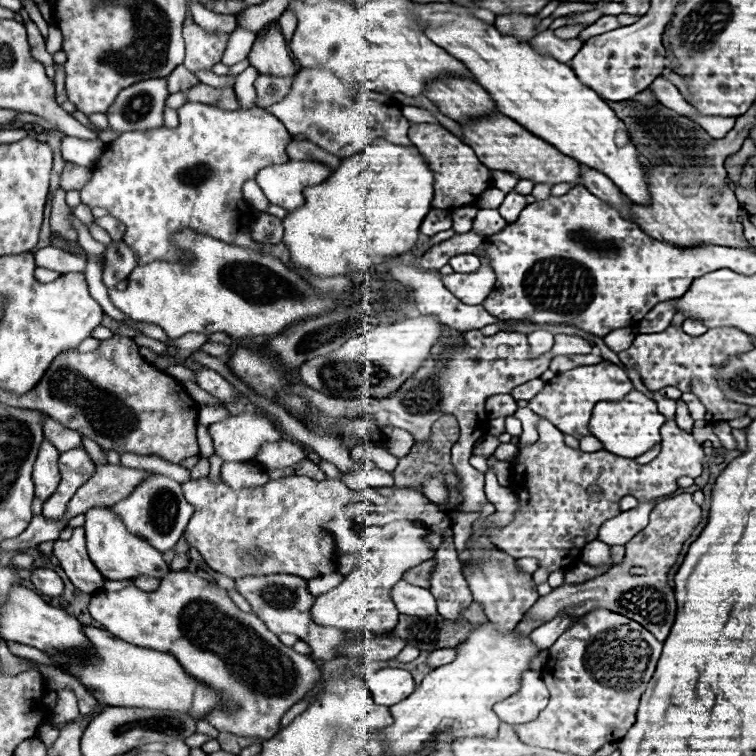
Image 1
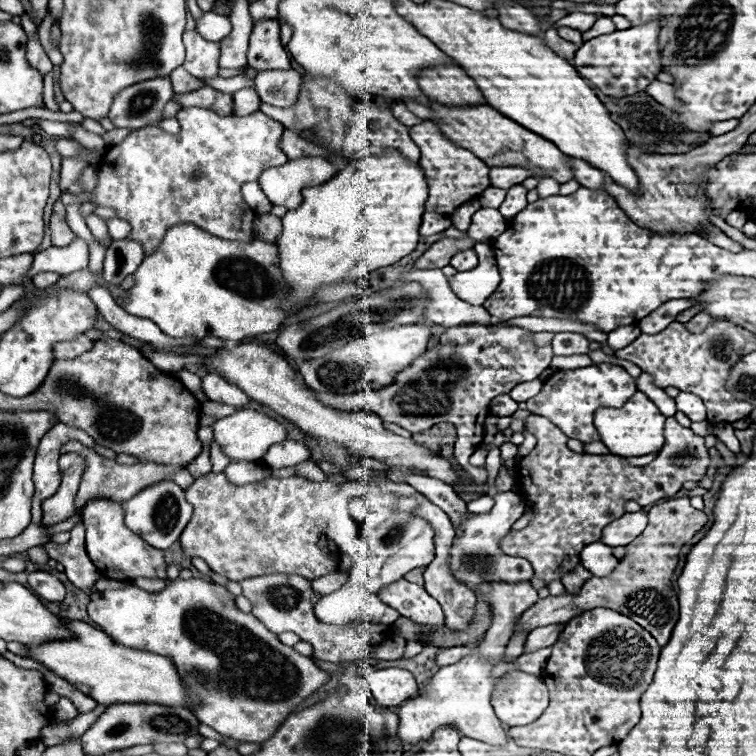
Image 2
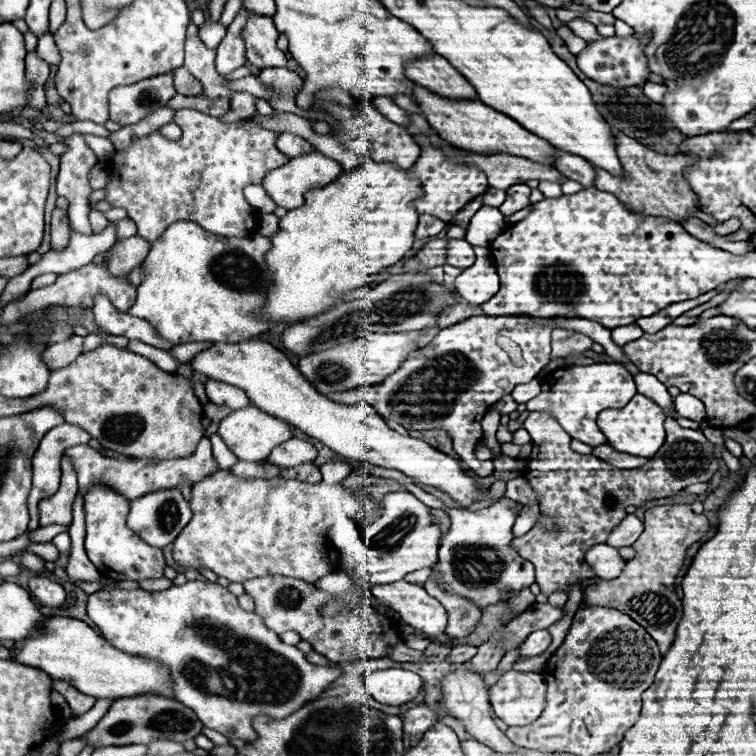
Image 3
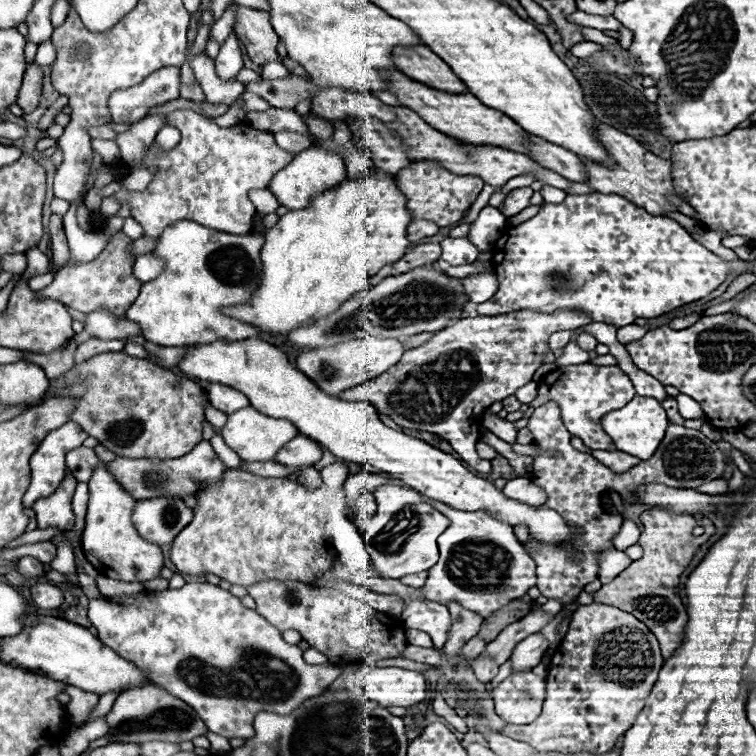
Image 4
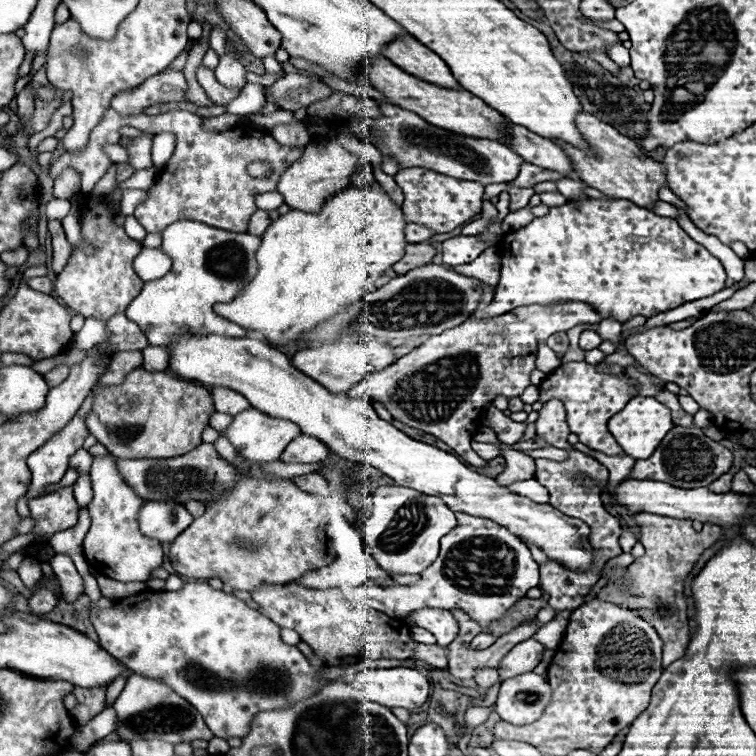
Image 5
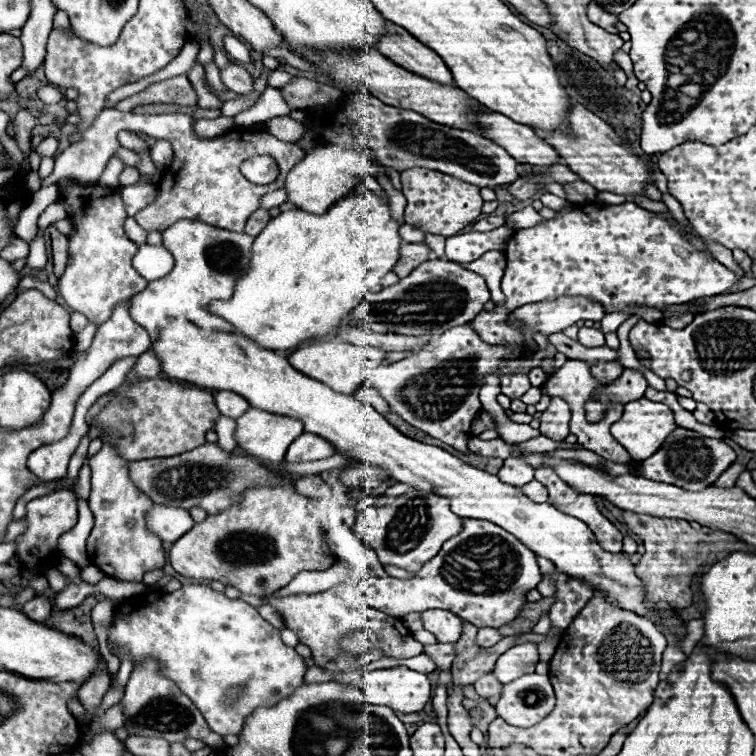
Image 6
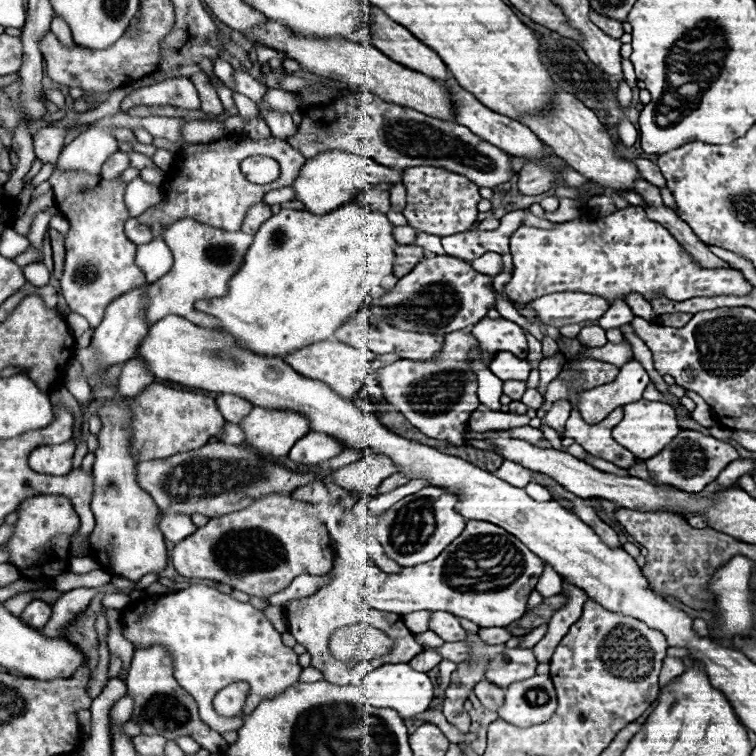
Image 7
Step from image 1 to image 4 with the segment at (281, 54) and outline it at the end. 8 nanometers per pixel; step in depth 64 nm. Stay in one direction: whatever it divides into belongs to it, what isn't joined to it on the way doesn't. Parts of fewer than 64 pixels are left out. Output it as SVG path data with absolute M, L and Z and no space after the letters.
M232 4L232 8L234 8L234 30L238 38L244 42L250 60L260 66L270 60L280 60L276 52L278 34L270 24L268 12L246 8L240 4Z

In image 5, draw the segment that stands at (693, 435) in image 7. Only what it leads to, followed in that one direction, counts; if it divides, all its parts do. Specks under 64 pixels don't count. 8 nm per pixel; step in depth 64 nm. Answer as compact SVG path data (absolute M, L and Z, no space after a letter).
M674 426L656 452L648 460L638 460L628 478L646 480L656 478L658 482L668 482L672 486L710 486L720 474L728 472L732 466L732 452L720 442L708 438L700 428Z

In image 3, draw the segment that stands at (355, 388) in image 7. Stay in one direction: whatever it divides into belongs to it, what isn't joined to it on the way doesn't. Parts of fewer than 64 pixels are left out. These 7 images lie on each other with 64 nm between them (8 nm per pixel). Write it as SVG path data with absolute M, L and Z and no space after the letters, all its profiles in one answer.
M398 332L398 334L368 334L366 338L360 338L356 342L340 344L332 350L324 350L324 354L308 354L308 358L300 358L298 370L316 386L322 394L342 392L360 388L364 384L376 384L382 382L386 376L392 374L392 370L400 368L400 362L416 350L414 338L418 332Z

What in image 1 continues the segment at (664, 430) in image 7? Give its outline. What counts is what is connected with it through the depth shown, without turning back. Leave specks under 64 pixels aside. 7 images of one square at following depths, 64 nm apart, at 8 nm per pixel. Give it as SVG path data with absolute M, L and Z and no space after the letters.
M634 390L620 402L598 402L592 410L590 432L604 444L608 452L622 458L638 458L660 444L660 426L664 422L666 418L656 410L656 402Z

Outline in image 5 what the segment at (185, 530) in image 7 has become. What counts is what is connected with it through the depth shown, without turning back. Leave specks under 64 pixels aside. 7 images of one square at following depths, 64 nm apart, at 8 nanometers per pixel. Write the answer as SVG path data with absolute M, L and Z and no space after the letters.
M152 502L152 510L140 510L142 534L160 542L172 542L188 528L188 524L192 524L192 520L194 518L180 504Z

